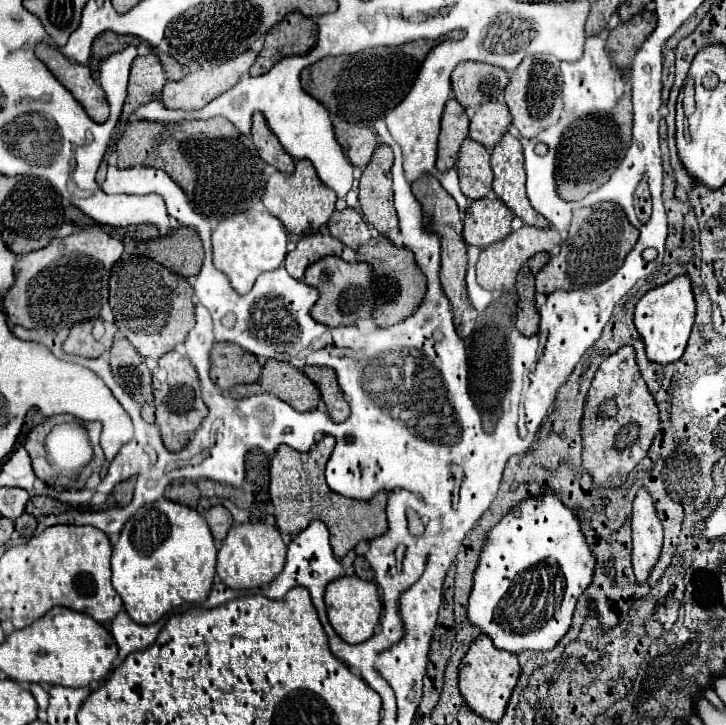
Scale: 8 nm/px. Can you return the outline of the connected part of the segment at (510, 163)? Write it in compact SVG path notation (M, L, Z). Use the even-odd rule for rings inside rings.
M506 133L492 149L492 189L526 225L550 227L550 221L532 209L526 197L526 171L522 165L522 147L518 137Z

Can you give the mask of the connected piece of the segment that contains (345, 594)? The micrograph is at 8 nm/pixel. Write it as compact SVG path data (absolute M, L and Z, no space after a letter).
M356 575L338 577L332 583L328 583L324 601L326 601L326 611L328 611L330 625L334 627L334 631L346 643L362 643L362 641L366 641L368 637L374 635L374 629L376 629L376 625L380 621L380 615L382 615L382 603L380 603L380 597L378 597L376 583L364 581Z

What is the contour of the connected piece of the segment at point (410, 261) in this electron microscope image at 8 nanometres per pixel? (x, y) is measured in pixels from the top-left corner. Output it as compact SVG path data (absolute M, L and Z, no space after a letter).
M374 237L358 249L358 261L366 261L368 265L374 267L376 283L378 283L378 287L384 289L382 297L378 297L378 301L376 301L376 311L374 311L374 319L378 325L382 325L382 327L394 325L394 323L406 319L408 315L412 315L414 309L422 303L424 293L426 293L426 277L420 271L420 267L416 265L414 253L410 249L396 247L386 237Z

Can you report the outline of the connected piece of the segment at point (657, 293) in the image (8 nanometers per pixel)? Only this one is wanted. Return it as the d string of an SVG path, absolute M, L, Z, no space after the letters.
M676 277L662 287L648 291L634 309L634 325L652 363L668 365L682 357L690 329L694 325L694 295L688 277Z

